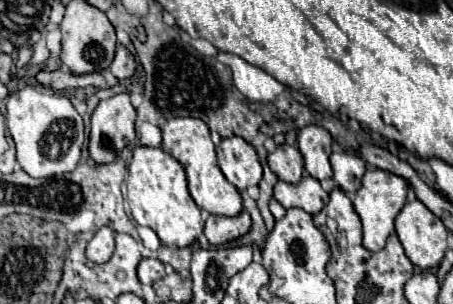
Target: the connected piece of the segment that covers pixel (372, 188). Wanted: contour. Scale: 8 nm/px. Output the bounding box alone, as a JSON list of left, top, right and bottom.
[353,171,407,251]

